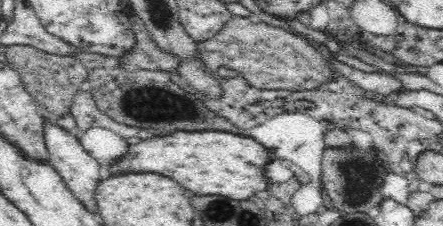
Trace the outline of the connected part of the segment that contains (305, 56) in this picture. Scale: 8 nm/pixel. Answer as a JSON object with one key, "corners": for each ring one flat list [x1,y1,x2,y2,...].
{"corners":[[232,16,212,39,197,47,207,68,233,69,255,89,317,89,335,79,335,70,309,40,253,16]]}

